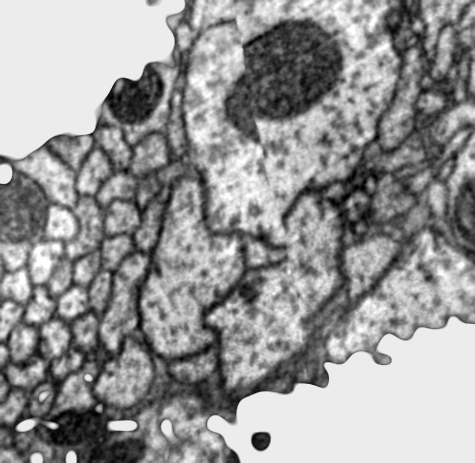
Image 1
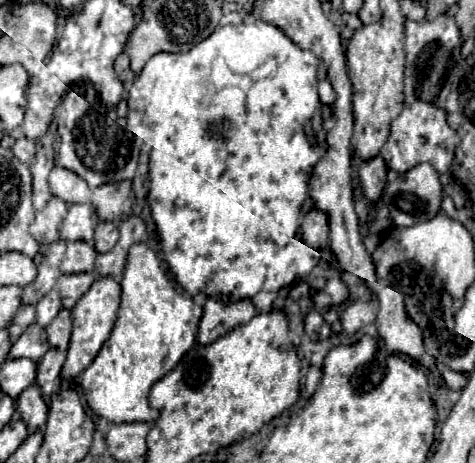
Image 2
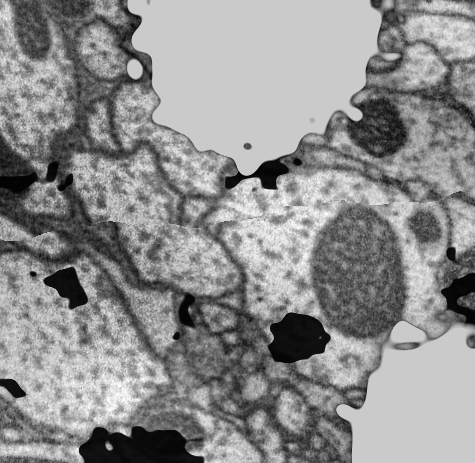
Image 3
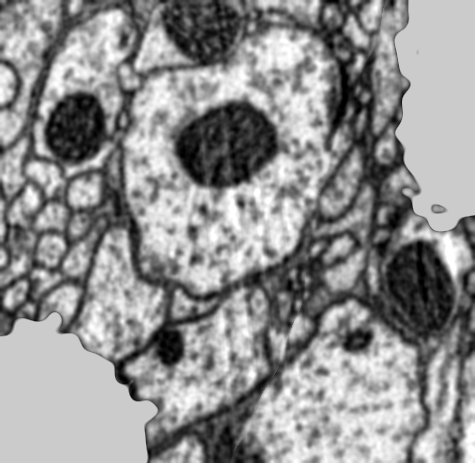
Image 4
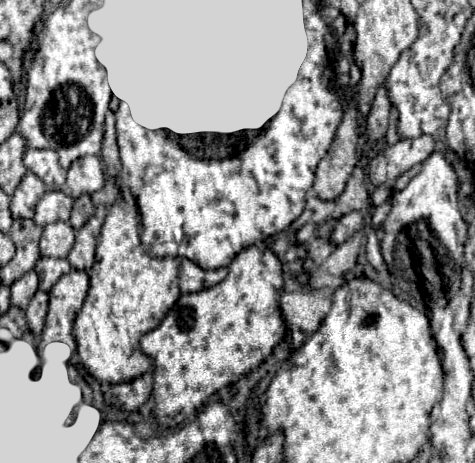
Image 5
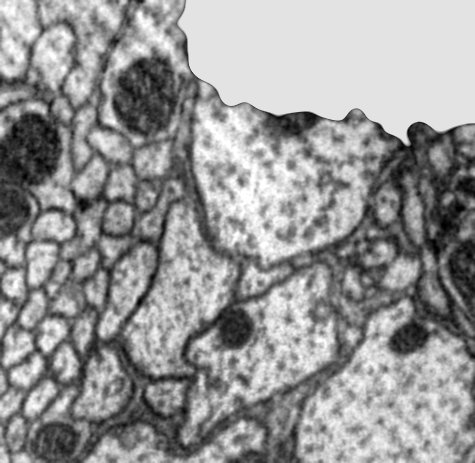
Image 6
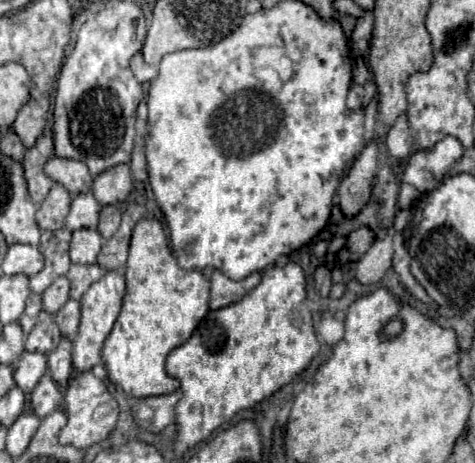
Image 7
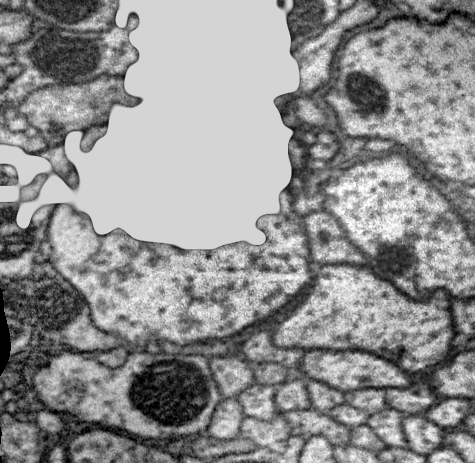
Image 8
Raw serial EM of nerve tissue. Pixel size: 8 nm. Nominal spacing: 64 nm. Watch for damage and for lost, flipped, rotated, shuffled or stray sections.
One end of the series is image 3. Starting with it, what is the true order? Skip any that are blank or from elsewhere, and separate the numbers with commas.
3, 1, 5, 4, 7, 6, 2, 8

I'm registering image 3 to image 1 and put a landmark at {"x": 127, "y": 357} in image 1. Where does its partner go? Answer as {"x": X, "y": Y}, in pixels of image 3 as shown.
{"x": 122, "y": 56}

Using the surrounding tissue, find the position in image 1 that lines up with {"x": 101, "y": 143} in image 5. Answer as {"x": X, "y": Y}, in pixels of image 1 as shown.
{"x": 169, "y": 121}

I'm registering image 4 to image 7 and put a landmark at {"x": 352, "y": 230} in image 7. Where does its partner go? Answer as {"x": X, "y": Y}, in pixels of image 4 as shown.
{"x": 326, "y": 240}

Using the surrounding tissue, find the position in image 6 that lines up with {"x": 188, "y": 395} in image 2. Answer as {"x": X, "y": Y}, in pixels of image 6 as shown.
{"x": 224, "y": 356}

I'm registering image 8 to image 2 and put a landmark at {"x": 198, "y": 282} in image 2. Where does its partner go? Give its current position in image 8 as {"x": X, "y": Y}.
{"x": 298, "y": 273}

